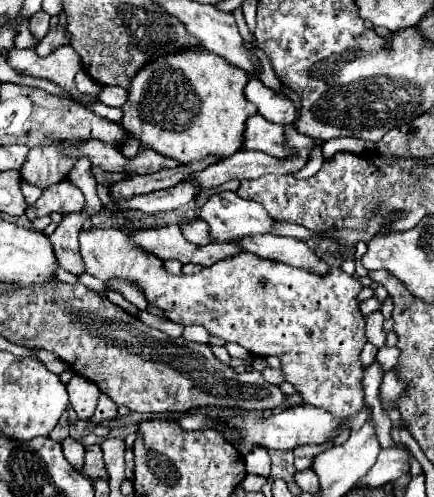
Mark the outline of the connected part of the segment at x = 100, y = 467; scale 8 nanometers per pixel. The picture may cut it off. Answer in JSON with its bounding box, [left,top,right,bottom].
[80,444,108,480]

